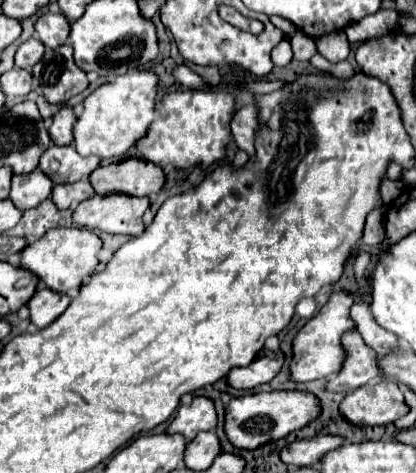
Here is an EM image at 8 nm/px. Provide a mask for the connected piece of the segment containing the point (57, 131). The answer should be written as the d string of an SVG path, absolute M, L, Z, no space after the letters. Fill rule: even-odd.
M63 106L55 116L53 116L53 124L49 128L49 136L51 142L57 146L69 146L73 144L73 124L75 124L75 114L71 108Z

